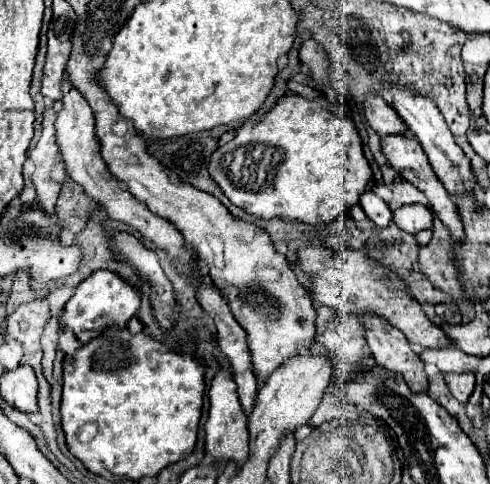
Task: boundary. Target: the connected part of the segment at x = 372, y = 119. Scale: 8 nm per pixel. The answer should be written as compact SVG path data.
M369 96L365 102L365 118L369 126L383 136L409 136L409 128L381 96Z

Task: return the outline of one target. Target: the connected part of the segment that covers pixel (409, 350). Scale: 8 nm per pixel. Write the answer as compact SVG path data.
M361 314L361 318L367 330L369 348L377 364L393 374L403 376L403 380L409 384L409 388L413 388L415 394L425 394L429 388L425 364L419 360L415 348L409 344L403 332L393 328L379 316Z

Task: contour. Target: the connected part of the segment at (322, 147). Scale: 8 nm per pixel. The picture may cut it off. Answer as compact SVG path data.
M299 94L283 96L271 112L267 112L259 122L245 122L233 140L223 148L217 148L209 160L209 176L219 184L223 194L241 210L255 218L281 218L289 222L305 224L325 224L333 222L337 216L347 214L349 208L361 204L365 214L379 226L385 228L393 212L391 208L373 192L365 192L371 178L371 166L363 154L363 144L355 122L345 116L337 116L323 108L321 98L307 100Z

